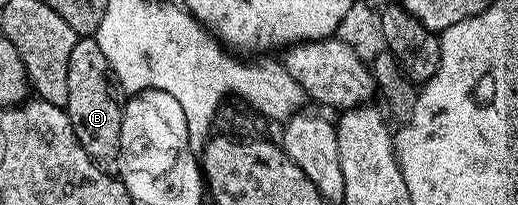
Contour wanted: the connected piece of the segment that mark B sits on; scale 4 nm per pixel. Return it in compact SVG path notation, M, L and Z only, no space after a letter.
M83 36L76 43L76 47L72 47L72 59L68 59L68 103L64 108L80 147L84 147L84 151L88 151L95 163L107 171L117 166L120 155L120 127L124 105L121 100L118 102L118 97L120 98L120 93L111 74L108 59L104 59L104 51L100 51L100 43L93 36Z

